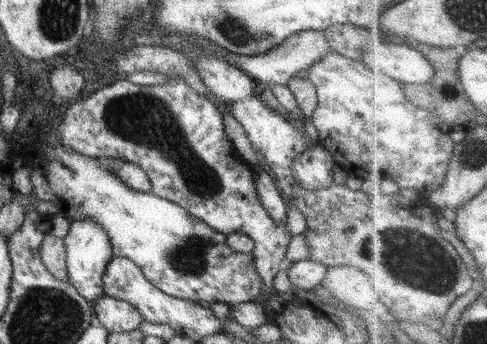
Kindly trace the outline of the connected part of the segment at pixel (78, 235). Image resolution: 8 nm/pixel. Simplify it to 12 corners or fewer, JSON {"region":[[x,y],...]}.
{"region":[[93,218],[63,238],[69,283],[93,303],[113,246]]}

